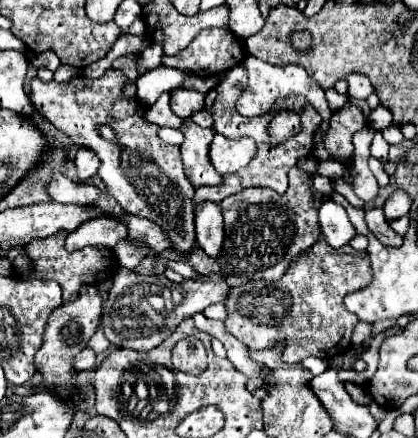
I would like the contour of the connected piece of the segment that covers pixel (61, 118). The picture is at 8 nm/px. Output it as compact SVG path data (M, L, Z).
M111 67L97 79L73 77L69 83L55 83L55 81L45 83L41 79L33 79L29 95L31 95L33 105L57 129L61 129L65 135L69 135L77 145L89 147L99 155L101 167L99 167L97 175L105 183L107 193L111 197L115 197L125 211L129 211L133 215L139 215L139 217L145 217L145 219L151 219L157 225L161 225L161 229L171 237L175 251L187 253L195 245L195 225L193 225L195 215L193 215L193 203L191 203L195 187L189 183L189 179L183 173L179 147L161 141L159 135L157 135L159 125L149 123L143 117L147 107L143 103L139 103L135 97L127 97L123 93L127 83L129 83L127 75L121 69Z

